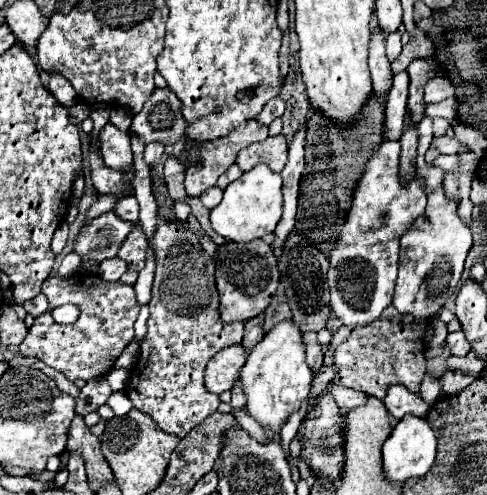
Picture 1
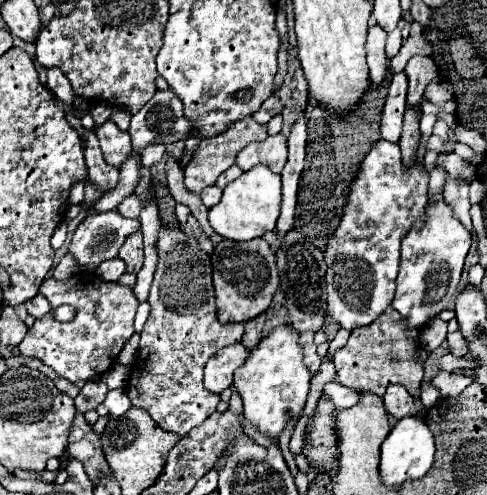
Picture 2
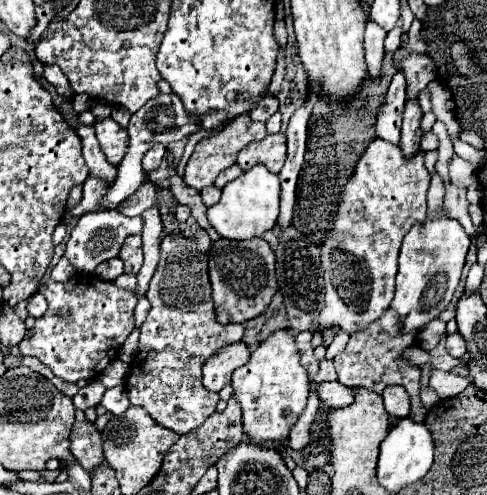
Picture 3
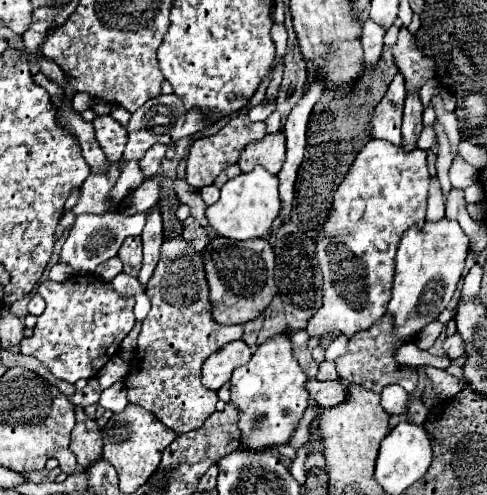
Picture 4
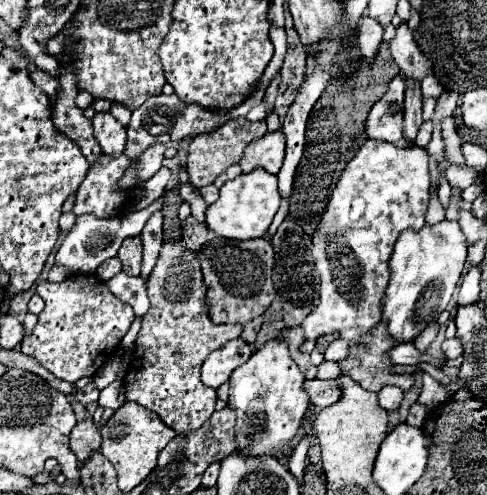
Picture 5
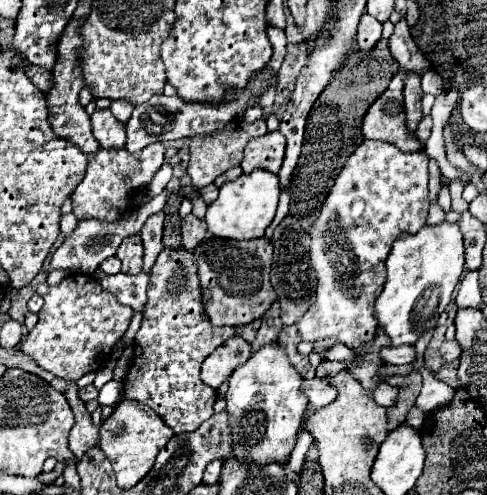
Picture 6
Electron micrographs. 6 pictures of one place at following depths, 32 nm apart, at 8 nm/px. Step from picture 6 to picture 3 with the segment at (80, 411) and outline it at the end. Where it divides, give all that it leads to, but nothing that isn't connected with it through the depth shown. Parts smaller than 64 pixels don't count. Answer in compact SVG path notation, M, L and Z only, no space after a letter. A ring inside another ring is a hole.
M80 410L76 412L76 422L70 434L70 452L86 472L92 472L98 464L104 462L100 432L96 424L90 422Z

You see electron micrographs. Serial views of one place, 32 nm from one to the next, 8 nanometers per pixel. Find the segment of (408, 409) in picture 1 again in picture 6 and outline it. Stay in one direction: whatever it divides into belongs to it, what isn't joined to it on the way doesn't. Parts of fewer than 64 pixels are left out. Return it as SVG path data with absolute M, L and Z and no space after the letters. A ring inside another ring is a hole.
M380 382L370 394L372 394L372 398L376 400L376 404L380 404L380 406L392 406L392 404L396 402L398 390L396 390L394 386L386 384L386 382Z

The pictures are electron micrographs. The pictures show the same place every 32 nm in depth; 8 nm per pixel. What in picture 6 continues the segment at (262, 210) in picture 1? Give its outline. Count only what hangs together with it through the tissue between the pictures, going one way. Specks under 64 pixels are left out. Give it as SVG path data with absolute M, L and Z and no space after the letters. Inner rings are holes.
M254 170L250 174L242 174L232 182L226 182L220 188L218 198L208 206L204 218L208 224L208 232L212 236L232 238L232 240L252 240L264 236L264 230L274 220L278 208L278 194L280 194L278 176L264 170Z

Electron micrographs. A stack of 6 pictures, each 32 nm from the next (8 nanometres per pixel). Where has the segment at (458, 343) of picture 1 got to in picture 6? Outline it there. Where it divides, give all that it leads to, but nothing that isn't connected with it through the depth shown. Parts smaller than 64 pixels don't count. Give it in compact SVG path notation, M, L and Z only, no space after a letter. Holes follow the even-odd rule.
M444 340L444 344L440 346L440 356L442 356L442 360L446 364L454 362L460 356L460 352L462 352L462 348L460 348L460 344L456 340Z

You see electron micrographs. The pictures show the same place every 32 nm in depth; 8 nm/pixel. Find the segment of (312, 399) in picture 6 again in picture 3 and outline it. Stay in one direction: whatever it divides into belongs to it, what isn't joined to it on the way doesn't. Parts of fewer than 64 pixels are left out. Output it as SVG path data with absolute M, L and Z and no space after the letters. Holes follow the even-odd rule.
M310 382L310 390L318 394L318 400L330 408L340 408L340 406L348 406L354 400L352 388L340 384L340 382Z

